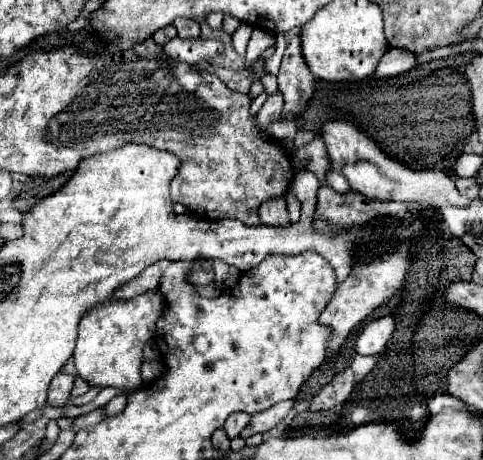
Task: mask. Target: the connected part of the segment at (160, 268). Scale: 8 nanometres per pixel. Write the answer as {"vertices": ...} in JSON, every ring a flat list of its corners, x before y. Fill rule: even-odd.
{"vertices":[[155,262,155,266,143,270,143,274,139,274,139,276,135,276,131,282,123,284,123,286,113,294,113,298,115,298,115,300,131,300,131,298,141,296,141,294,145,294,145,292,149,292,149,290,155,290,155,288,159,286,159,278,163,276,163,272,165,272,167,266,169,266,169,262]]}

